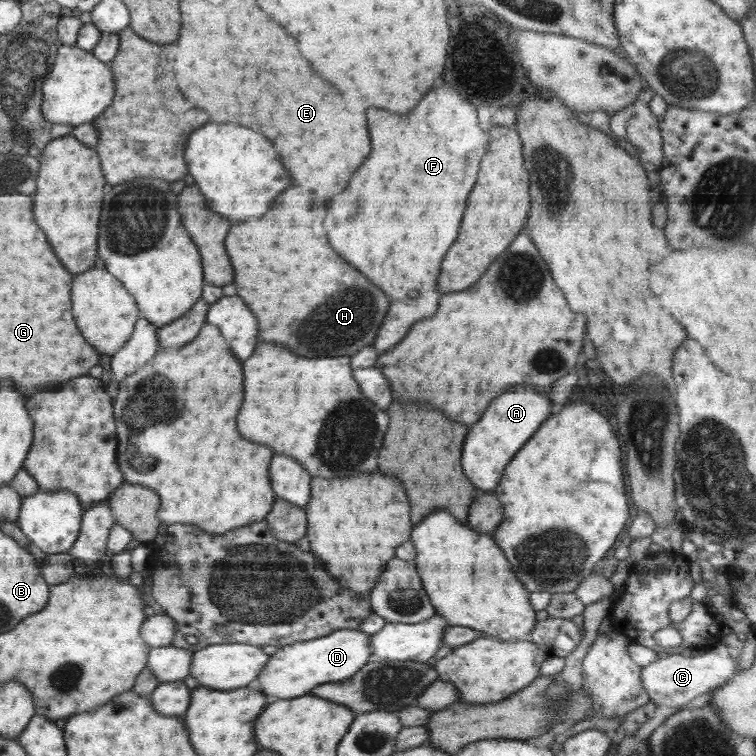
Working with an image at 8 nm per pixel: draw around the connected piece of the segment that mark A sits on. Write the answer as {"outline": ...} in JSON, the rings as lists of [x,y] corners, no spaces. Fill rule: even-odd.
{"outline":[[[518,390],[498,396],[488,406],[482,420],[469,428],[464,439],[461,454],[464,475],[482,492],[493,492],[506,470],[506,465],[516,456],[524,442],[530,440],[530,436],[534,436],[540,424],[548,420],[550,414],[552,414],[552,402],[545,394]]]}

